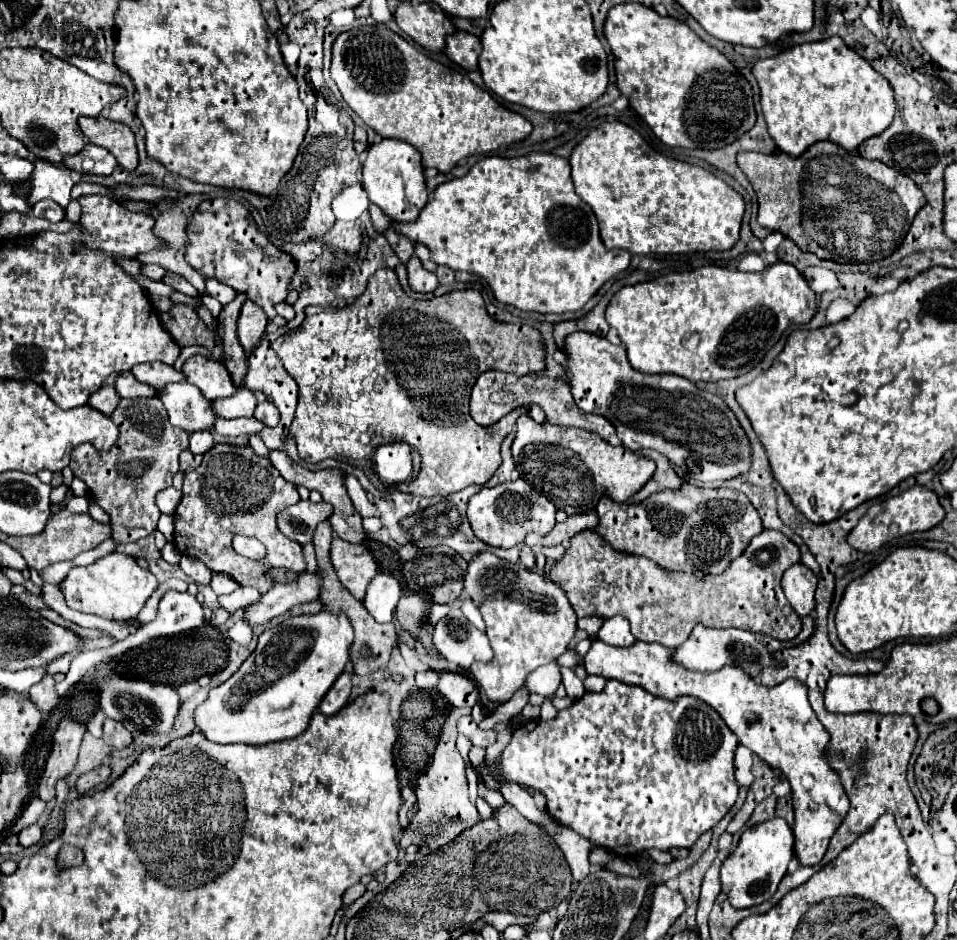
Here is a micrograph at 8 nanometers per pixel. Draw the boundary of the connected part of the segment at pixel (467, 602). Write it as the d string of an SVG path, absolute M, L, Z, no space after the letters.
M464 598L462 600L462 612L464 612L464 616L468 618L468 620L472 620L472 624L476 626L476 628L480 628L480 630L484 630L484 622L482 622L482 616L480 616L480 612L478 612L478 608L476 608L476 604L472 602L472 598Z

